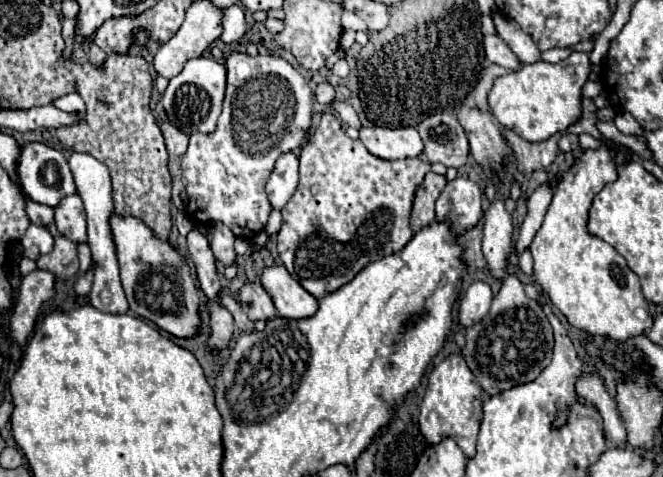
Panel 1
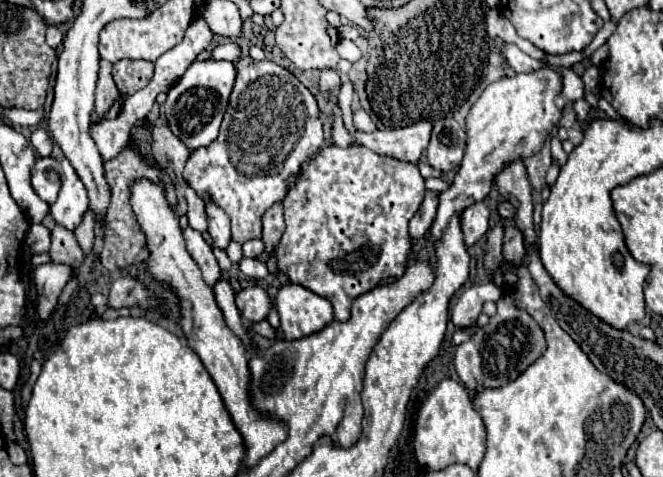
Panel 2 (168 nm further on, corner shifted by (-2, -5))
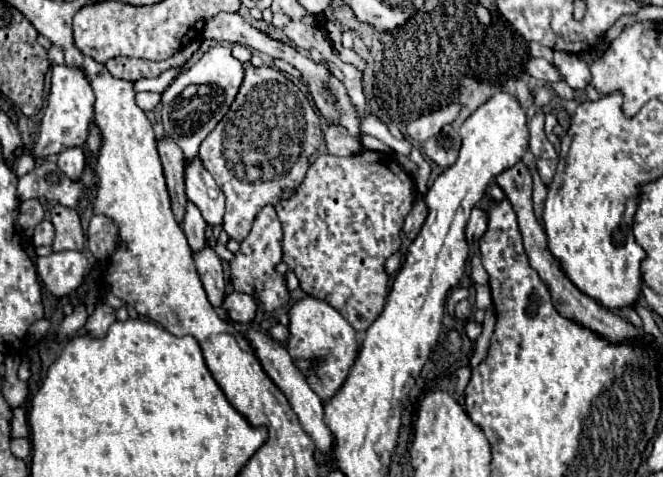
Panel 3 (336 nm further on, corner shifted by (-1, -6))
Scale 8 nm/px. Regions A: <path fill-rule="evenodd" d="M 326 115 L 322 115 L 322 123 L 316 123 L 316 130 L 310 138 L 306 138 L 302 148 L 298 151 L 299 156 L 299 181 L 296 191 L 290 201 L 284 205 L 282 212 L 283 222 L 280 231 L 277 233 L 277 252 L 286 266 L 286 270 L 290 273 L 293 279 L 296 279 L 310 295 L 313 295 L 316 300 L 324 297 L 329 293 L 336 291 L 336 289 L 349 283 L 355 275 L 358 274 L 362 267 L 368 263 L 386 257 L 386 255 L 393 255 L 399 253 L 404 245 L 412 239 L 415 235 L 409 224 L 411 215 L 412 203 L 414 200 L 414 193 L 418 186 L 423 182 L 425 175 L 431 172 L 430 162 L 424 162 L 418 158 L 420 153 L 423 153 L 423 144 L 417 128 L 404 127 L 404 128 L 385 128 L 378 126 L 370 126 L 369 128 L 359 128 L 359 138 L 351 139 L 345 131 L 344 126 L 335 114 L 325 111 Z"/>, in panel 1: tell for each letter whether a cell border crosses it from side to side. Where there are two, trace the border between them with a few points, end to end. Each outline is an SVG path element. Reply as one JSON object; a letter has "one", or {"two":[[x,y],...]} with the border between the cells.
{"A":{"two":[[359,138],[360,142],[369,152],[385,160],[417,157]]}}

